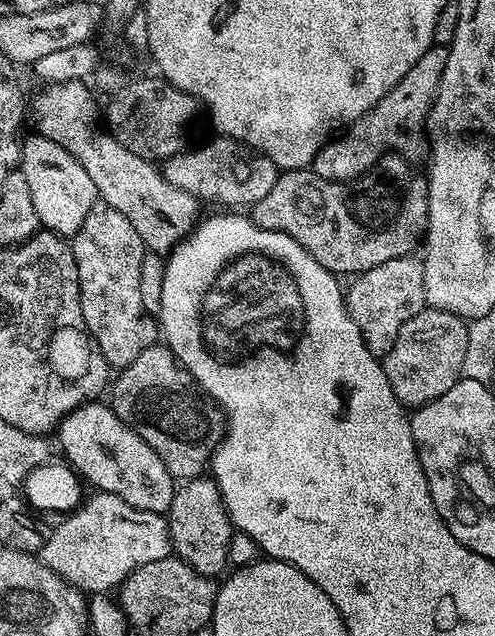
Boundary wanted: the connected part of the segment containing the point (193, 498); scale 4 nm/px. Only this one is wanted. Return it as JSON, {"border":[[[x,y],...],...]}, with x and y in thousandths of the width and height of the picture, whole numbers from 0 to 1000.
{"border":[[[430,750],[386,752],[354,769],[339,803],[339,825],[349,869],[374,881],[390,896],[418,906],[440,906],[448,895],[459,895],[461,855],[477,835],[457,808],[448,775]]]}

